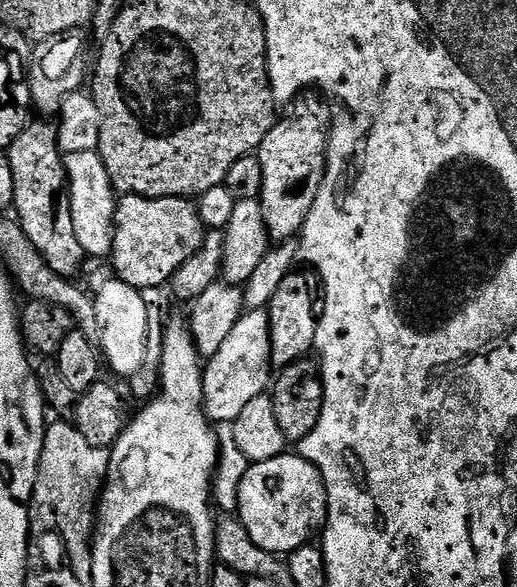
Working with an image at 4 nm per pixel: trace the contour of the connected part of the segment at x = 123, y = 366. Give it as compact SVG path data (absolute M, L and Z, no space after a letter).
M120 280L112 281L95 294L99 349L108 369L110 366L117 374L131 376L143 366L143 356L147 356L147 304L135 287Z

